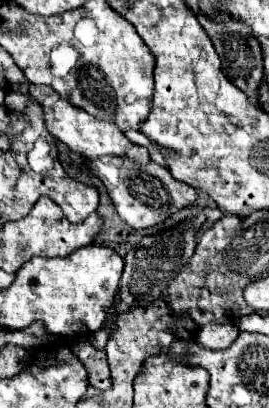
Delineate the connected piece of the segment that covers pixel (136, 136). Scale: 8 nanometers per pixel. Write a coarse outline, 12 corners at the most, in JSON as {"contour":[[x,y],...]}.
{"contour":[[126,130],[125,136],[134,144],[148,149],[153,160],[153,153],[160,153],[150,140],[140,131]]}

